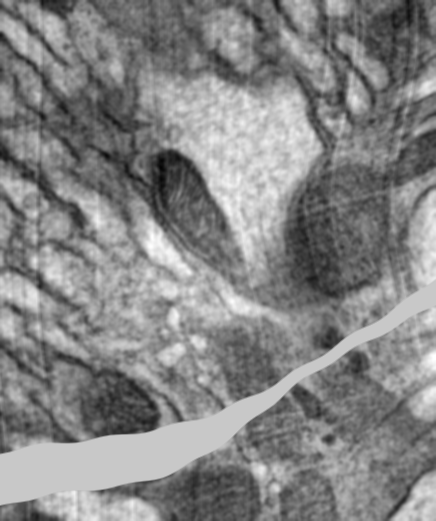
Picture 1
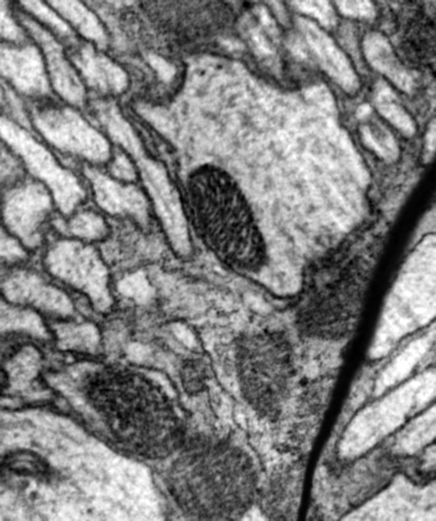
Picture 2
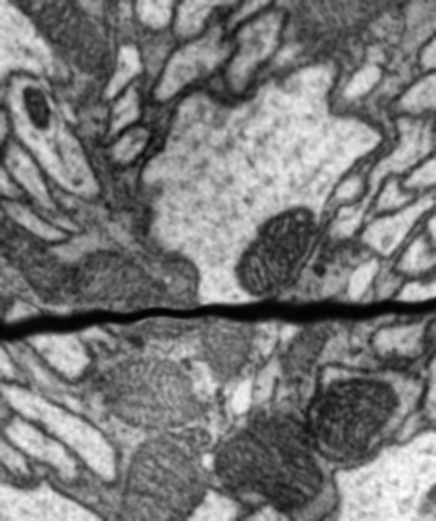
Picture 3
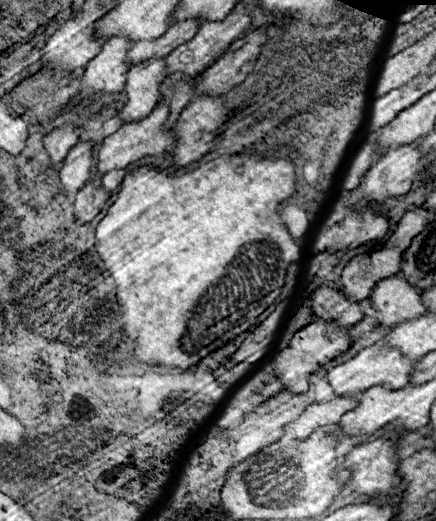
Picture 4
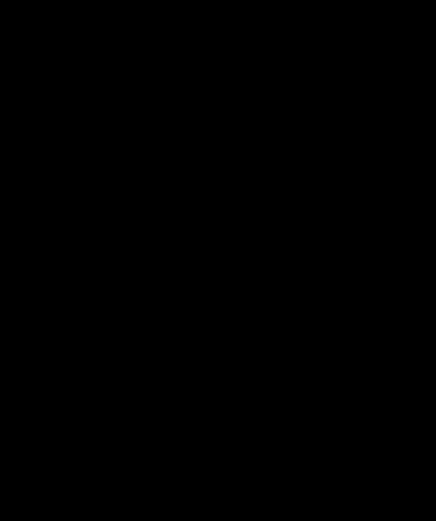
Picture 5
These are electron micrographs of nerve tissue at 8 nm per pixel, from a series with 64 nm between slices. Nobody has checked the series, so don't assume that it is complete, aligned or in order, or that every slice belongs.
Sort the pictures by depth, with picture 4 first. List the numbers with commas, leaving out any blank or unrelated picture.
4, 1, 2, 3

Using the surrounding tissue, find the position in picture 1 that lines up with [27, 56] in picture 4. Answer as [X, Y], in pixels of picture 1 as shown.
[420, 8]

